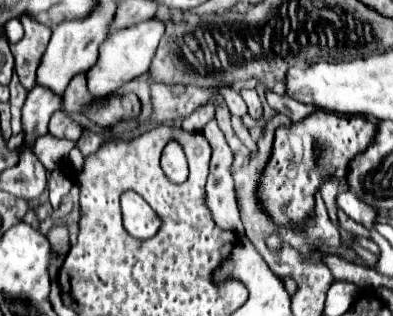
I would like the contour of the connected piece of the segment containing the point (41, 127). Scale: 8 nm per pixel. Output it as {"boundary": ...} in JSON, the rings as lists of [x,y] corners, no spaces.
{"boundary":[[[36,86],[28,92],[26,104],[22,108],[22,126],[26,132],[24,142],[32,144],[38,136],[48,132],[50,116],[60,108],[60,96],[44,86]]]}

